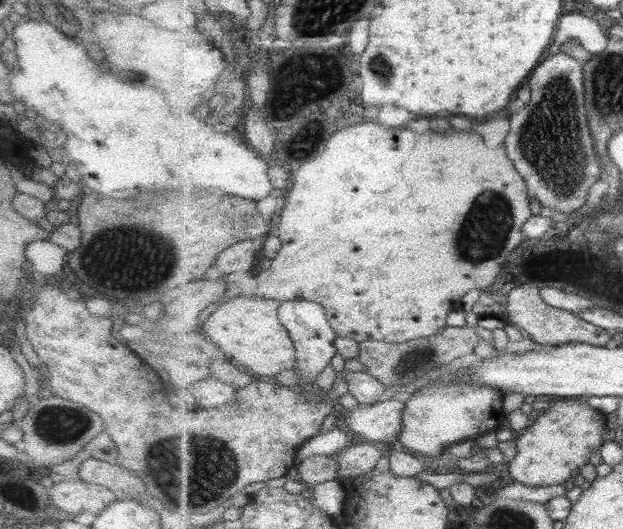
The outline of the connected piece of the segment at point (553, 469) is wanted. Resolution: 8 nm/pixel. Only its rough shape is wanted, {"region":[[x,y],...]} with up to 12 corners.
{"region":[[556,399],[517,439],[511,477],[563,485],[606,442],[606,414]]}

